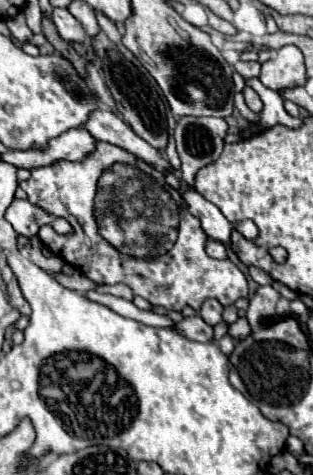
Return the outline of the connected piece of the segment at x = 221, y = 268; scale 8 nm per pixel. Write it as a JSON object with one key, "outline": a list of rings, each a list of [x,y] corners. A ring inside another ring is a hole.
{"outline":[[[98,143],[98,149],[86,159],[86,161],[56,161],[52,165],[36,167],[32,169],[30,179],[20,181],[20,187],[28,193],[28,201],[54,213],[60,217],[66,217],[74,225],[72,237],[58,235],[50,225],[44,225],[38,231],[40,241],[58,257],[62,257],[66,263],[74,265],[80,273],[90,277],[96,283],[126,283],[134,295],[144,297],[152,305],[162,305],[166,309],[182,311],[184,307],[200,309],[200,305],[214,297],[222,305],[232,305],[240,297],[248,297],[248,283],[244,273],[230,261],[230,259],[212,259],[204,251],[206,235],[200,227],[200,221],[192,217],[186,209],[180,217],[180,229],[178,229],[178,241],[166,253],[154,259],[141,260],[136,257],[118,253],[106,239],[98,233],[98,223],[94,217],[94,197],[98,191],[98,179],[104,171],[108,171],[114,163],[124,165],[136,165],[136,157],[132,157],[128,151],[110,145],[110,143]],[[100,245],[108,245],[108,253],[100,253]]]}

